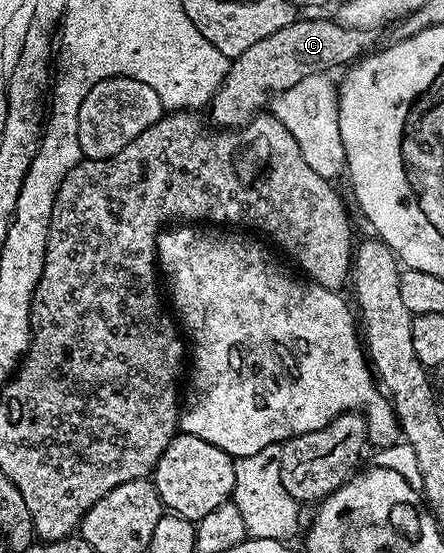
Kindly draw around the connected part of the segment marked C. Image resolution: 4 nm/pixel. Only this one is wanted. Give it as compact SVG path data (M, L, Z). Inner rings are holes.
M318 17L315 21L293 21L281 31L268 35L268 39L260 39L260 43L248 47L244 55L231 60L230 70L208 106L210 117L215 121L213 124L219 130L247 125L254 116L267 108L275 93L288 91L288 87L294 87L300 83L300 79L308 79L308 75L329 74L330 69L337 65L346 67L357 62L379 44L378 35L378 29L348 27L336 19L330 18L329 21L326 17Z

